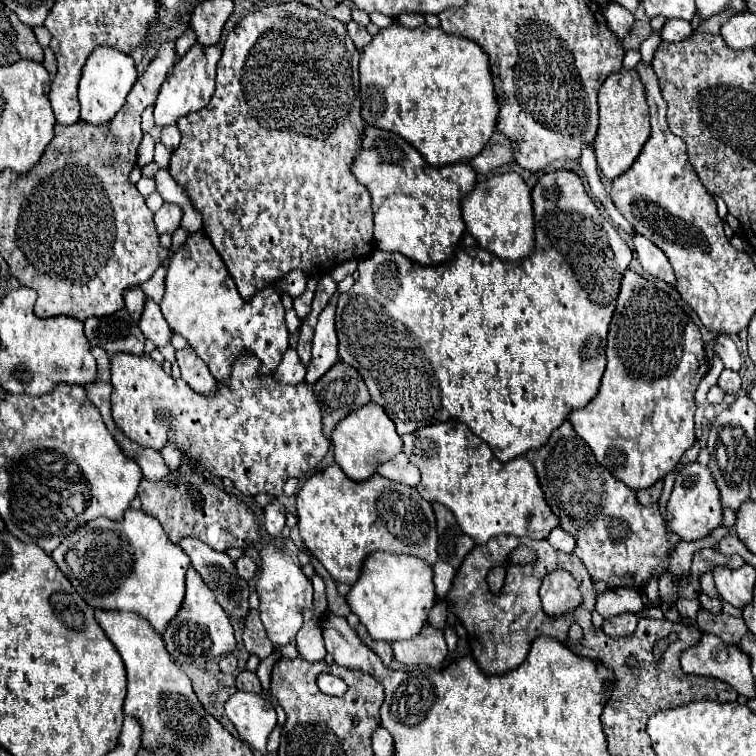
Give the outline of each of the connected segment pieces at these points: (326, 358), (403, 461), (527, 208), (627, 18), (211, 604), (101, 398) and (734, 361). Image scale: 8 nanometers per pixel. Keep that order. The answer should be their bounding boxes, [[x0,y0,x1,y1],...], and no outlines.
[[305,306,337,384],[377,452,421,486],[463,172,535,262],[605,4,633,38],[163,566,237,666],[85,380,115,430],[711,336,741,370]]

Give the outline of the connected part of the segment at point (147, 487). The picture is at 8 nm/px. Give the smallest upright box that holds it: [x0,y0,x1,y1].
[139,476,259,550]

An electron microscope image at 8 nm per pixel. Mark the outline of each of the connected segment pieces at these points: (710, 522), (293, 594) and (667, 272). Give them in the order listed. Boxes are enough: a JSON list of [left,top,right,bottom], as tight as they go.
[[667,462,723,540],[255,544,315,646],[633,234,675,285]]

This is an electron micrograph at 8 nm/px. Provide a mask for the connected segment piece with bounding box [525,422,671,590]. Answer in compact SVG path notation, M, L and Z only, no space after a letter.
M563 422L549 438L549 442L537 450L529 450L525 458L535 466L537 478L541 484L541 490L545 494L547 504L551 506L553 514L559 518L559 526L567 530L569 534L575 534L575 554L581 558L585 568L589 570L589 576L593 580L601 580L607 584L607 588L635 588L643 590L653 570L667 558L671 550L669 542L669 528L667 522L659 510L659 504L655 506L641 506L635 498L635 492L627 488L623 482L611 476L593 456L591 448L583 442L583 438L577 436L571 422Z

